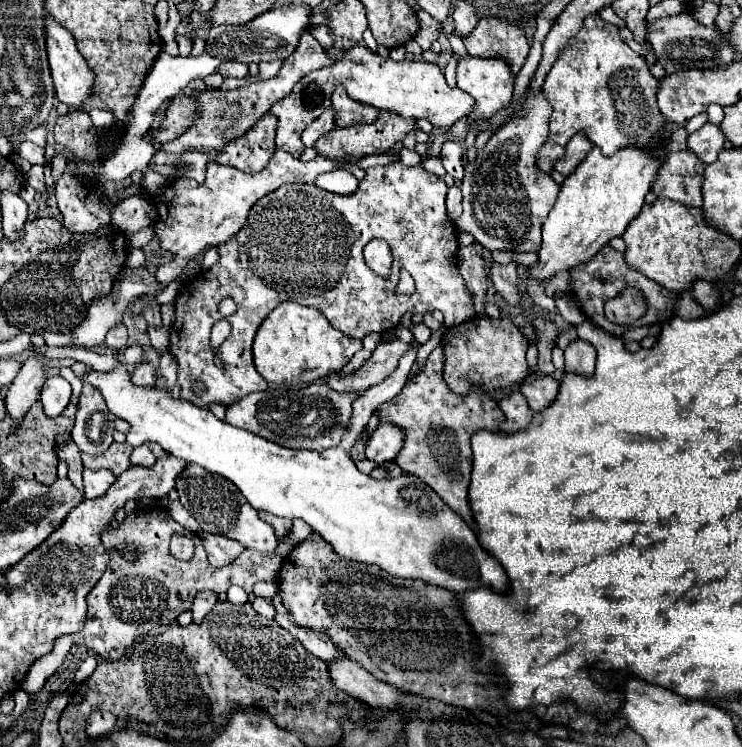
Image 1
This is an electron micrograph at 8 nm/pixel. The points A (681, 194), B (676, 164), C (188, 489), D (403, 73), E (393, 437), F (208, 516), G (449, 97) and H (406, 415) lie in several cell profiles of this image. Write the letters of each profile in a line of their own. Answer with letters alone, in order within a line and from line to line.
A B
C F
D G
E
H

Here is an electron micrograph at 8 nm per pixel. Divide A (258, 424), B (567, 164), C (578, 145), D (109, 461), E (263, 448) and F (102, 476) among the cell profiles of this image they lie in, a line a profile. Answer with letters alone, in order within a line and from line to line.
A
B C
D
E
F

